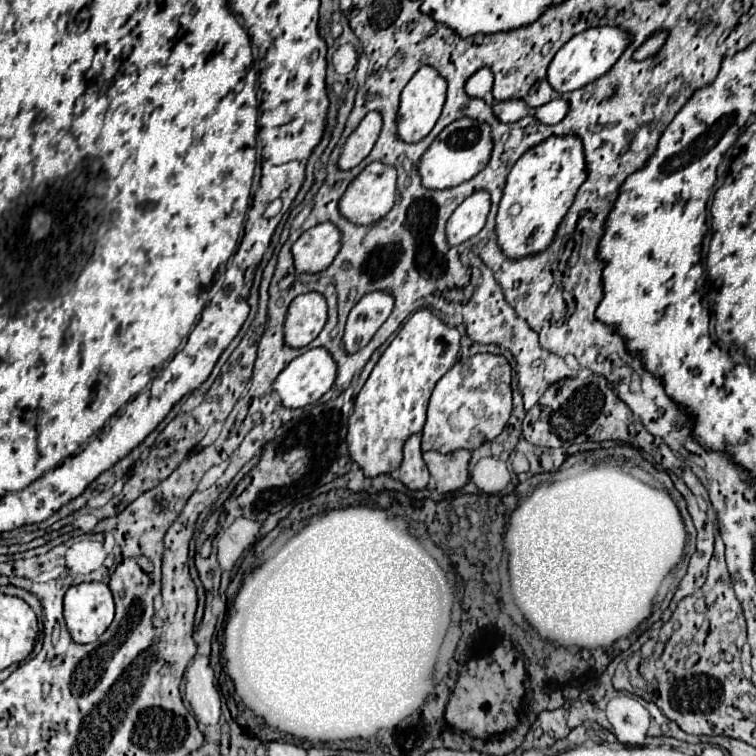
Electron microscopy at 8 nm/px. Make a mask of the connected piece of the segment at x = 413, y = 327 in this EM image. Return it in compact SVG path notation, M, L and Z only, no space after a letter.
M417 310L407 324L399 330L399 334L393 338L393 342L387 346L379 362L375 364L369 380L361 388L355 408L349 416L349 428L347 428L347 446L351 458L361 466L363 474L367 478L377 478L381 474L391 474L401 466L403 458L403 444L409 436L423 430L425 424L425 410L429 404L429 396L437 384L437 380L457 362L459 354L459 332L455 328L445 326L437 316L433 316L429 310Z

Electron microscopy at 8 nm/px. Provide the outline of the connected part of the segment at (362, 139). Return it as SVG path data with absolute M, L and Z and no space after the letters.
M369 112L361 120L361 124L355 128L355 132L349 136L347 144L343 146L343 152L339 158L341 170L351 170L369 156L369 152L373 150L373 144L377 142L377 138L381 134L381 126L383 126L381 114L377 114L377 112Z

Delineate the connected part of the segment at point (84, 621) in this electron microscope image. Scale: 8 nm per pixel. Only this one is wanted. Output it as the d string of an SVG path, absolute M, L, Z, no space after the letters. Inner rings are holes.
M103 582L75 584L65 594L65 622L75 642L95 642L111 624L115 608L113 596Z

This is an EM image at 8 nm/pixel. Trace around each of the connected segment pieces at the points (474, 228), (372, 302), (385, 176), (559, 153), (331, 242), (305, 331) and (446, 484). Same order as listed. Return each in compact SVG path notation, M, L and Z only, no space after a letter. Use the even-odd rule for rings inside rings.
M479 190L471 194L467 200L463 200L447 222L447 242L451 246L457 246L479 234L481 228L485 226L489 206L491 200L487 190Z
M385 290L365 294L349 312L343 334L345 350L349 354L361 350L373 338L379 326L387 320L387 316L393 312L393 306L395 298Z
M383 162L369 164L347 188L339 202L341 214L353 224L373 224L381 220L397 198L397 170Z
M569 134L569 138L547 138L545 142L529 148L517 160L513 170L509 172L509 178L507 178L507 184L505 184L505 190L503 190L503 198L501 198L501 204L499 204L499 212L497 212L497 242L499 242L501 250L513 260L545 250L553 242L555 230L561 224L561 220L567 214L567 210L571 208L579 186L585 182L585 174L587 174L587 170L585 170L583 146L581 146L581 138L577 138L575 134ZM515 204L521 206L519 214L511 214L511 208Z
M331 222L317 224L301 234L293 244L297 272L317 274L331 266L341 246L341 230Z
M307 292L297 296L287 312L285 320L285 344L291 348L303 348L313 342L327 322L327 302L319 292Z
M457 450L453 454L439 454L439 452L425 452L423 460L437 482L439 494L449 494L461 490L469 482L469 450Z

